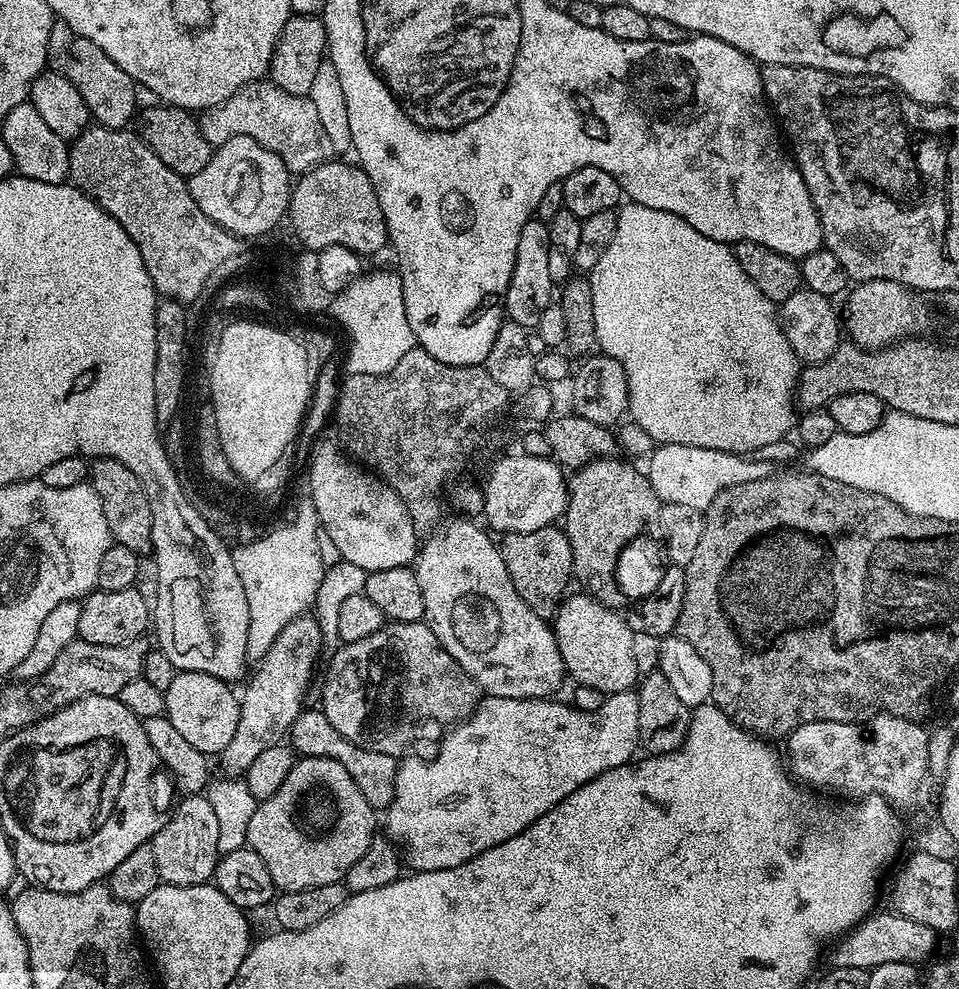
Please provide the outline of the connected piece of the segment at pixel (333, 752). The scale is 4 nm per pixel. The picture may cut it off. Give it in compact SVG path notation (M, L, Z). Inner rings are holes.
M302 710L292 723L290 741L292 740L293 746L300 751L299 755L332 760L342 771L350 774L350 778L354 778L358 790L362 790L362 794L366 794L366 802L370 802L372 809L387 809L394 794L397 757L378 754L374 750L366 750L362 746L354 746L354 742L342 738L342 734L338 734L338 730L334 730L334 726L330 726L330 718L326 718L324 711L308 711Z

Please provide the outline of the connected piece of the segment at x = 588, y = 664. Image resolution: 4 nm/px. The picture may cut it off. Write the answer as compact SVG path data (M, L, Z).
M587 594L579 595L569 595L557 608L554 617L554 631L565 673L571 679L573 676L576 684L594 686L594 690L605 694L629 691L638 680L638 640L632 627L617 609L604 607Z

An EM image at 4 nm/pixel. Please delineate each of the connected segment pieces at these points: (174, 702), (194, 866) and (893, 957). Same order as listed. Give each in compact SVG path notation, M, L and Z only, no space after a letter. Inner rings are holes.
M180 672L164 693L164 714L168 720L177 727L190 746L207 756L223 753L238 728L240 701L230 688L227 681L210 674Z
M207 795L183 797L173 807L168 821L164 823L162 830L158 830L158 834L152 837L150 843L154 850L154 860L158 862L158 874L163 883L174 886L209 883L216 875L216 864L222 853L218 850L218 817L214 814L214 806L210 806Z
M891 910L879 912L865 918L835 945L835 967L871 970L878 966L886 966L886 962L906 962L920 966L923 965L923 960L933 959L932 951L935 950L938 940L938 933L934 929L922 926L922 922L899 916Z

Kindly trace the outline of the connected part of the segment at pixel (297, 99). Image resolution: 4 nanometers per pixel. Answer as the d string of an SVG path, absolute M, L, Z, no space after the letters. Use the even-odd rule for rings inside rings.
M257 82L247 84L240 88L226 102L222 102L213 108L203 109L199 113L200 129L206 138L206 142L213 146L219 146L227 142L230 138L245 136L254 138L262 146L266 146L274 154L278 154L284 159L284 165L293 174L303 174L315 168L317 164L323 164L329 159L330 149L326 130L322 130L322 121L318 118L318 110L314 107L314 102L307 96L295 96L286 94L277 84L271 82Z

